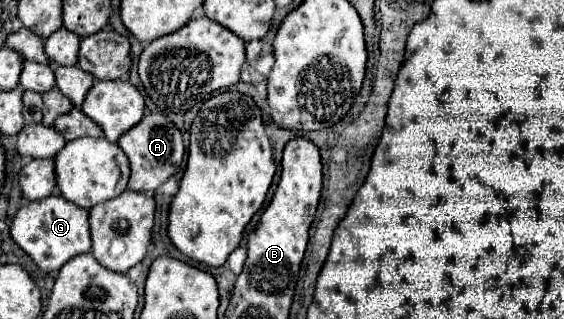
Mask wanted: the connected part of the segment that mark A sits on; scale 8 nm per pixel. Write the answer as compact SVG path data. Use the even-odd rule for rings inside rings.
M163 113L145 115L141 119L141 125L135 125L133 129L129 129L129 133L125 133L125 137L121 137L121 141L117 141L117 145L125 151L125 155L129 157L129 163L131 163L129 189L143 191L143 193L153 193L171 175L175 175L179 171L179 165L185 155L181 131Z

